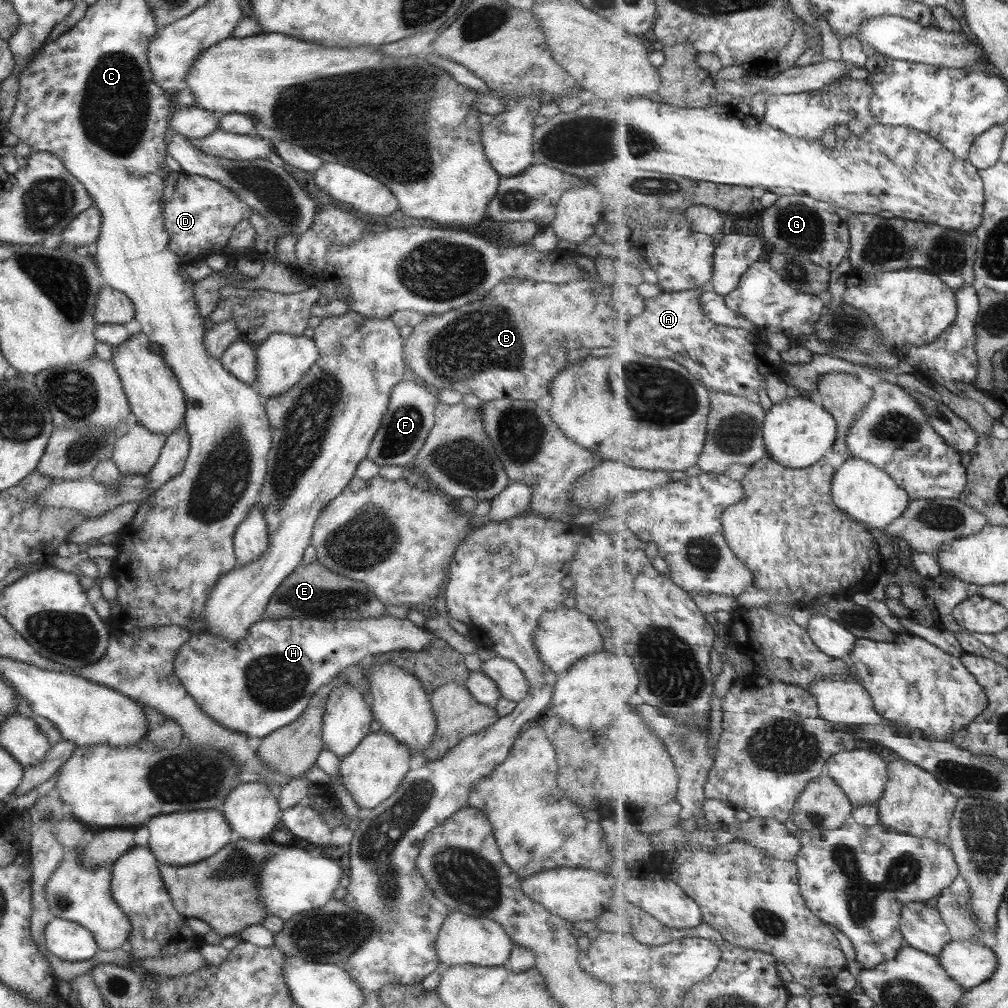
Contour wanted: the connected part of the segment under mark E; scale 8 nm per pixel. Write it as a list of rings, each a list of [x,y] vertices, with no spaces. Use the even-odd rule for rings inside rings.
[[[316,561],[293,570],[279,583],[264,614],[269,619],[283,620],[285,616],[303,620],[361,620],[383,616],[384,605],[373,597],[364,584],[327,570]],[[303,614],[303,616],[299,616]]]

